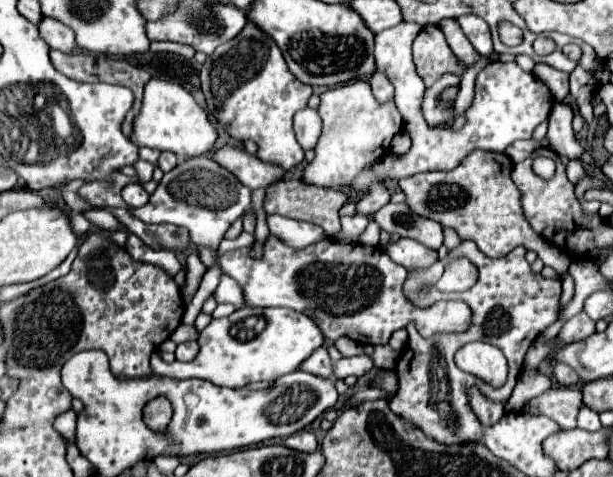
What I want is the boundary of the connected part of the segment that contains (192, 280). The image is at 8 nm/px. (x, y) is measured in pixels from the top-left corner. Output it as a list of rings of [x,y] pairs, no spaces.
[[[191,253],[187,257],[187,285],[183,289],[183,301],[185,303],[189,303],[191,297],[195,295],[195,291],[197,291],[197,287],[201,283],[203,273],[205,273],[205,265],[201,263],[201,259],[199,259],[197,253]]]

